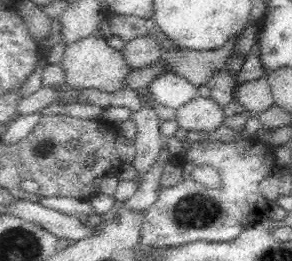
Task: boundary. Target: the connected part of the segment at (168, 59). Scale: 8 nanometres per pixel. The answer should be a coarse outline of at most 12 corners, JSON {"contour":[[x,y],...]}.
{"contour":[[236,38],[217,51],[167,51],[160,59],[195,87],[226,69]]}

